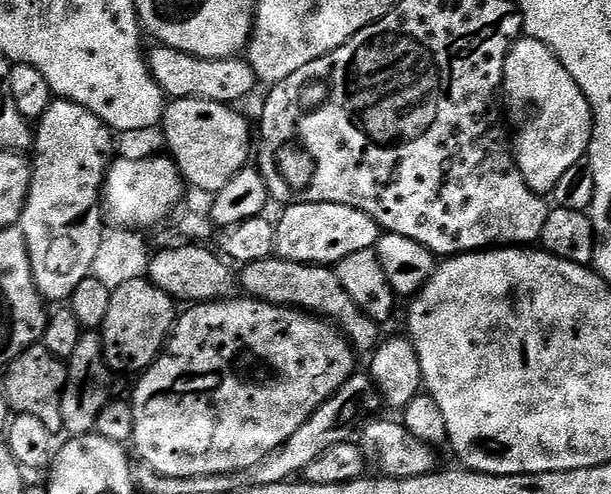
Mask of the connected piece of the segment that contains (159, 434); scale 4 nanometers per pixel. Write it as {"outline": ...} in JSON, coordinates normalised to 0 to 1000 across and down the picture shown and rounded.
{"outline":[[[408,599],[378,601],[375,607],[352,607],[347,611],[326,611],[296,630],[295,642],[285,654],[285,666],[270,694],[268,706],[252,727],[250,737],[231,751],[226,775],[219,781],[219,885],[216,911],[234,927],[237,941],[254,960],[282,964],[283,968],[313,968],[314,964],[337,964],[347,960],[385,960],[391,951],[430,929],[432,923],[462,903],[476,887],[491,858],[504,842],[524,826],[542,802],[561,781],[581,755],[581,711],[565,682],[538,650],[516,640],[499,628],[489,628],[478,619],[453,619],[437,611],[424,611],[421,603]]]}

